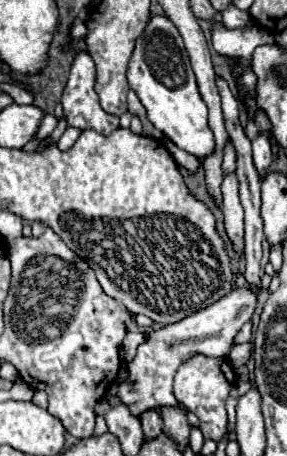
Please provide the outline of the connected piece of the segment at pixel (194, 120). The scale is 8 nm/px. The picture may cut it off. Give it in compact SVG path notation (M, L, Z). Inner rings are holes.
M150 16L144 32L136 38L136 48L128 64L128 86L136 92L146 108L148 120L178 148L200 156L208 156L214 148L212 130L208 128L208 108L200 100L196 78L178 28L166 16Z

